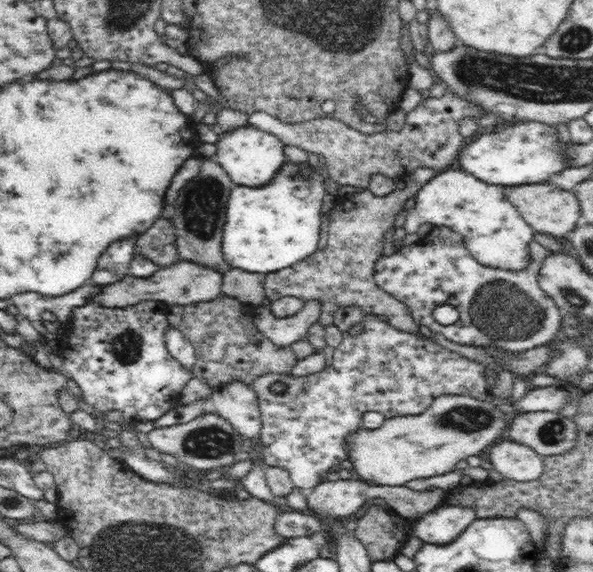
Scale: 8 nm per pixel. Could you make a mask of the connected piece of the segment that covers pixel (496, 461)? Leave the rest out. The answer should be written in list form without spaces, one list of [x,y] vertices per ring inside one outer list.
[[[503,439],[489,447],[489,461],[507,479],[529,481],[542,474],[541,456],[528,445]]]

